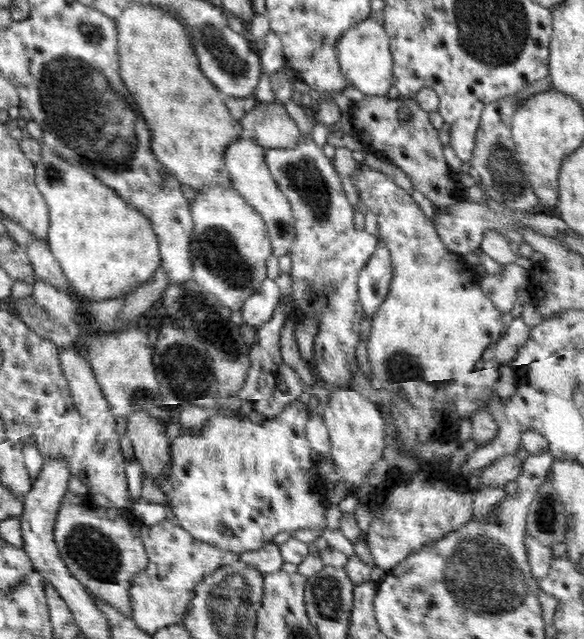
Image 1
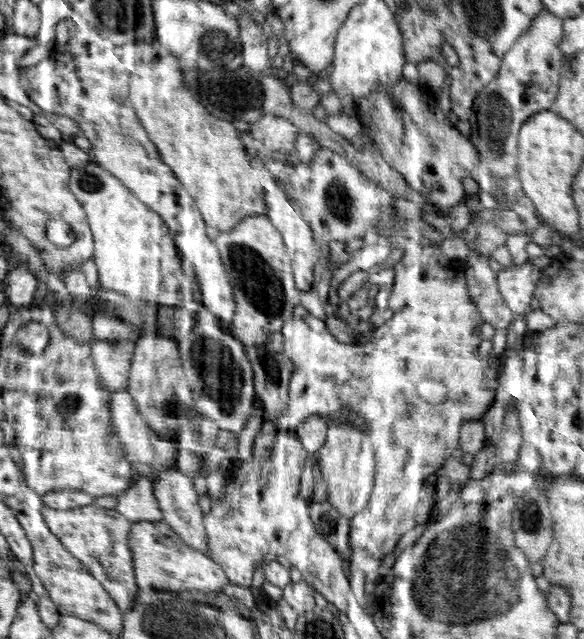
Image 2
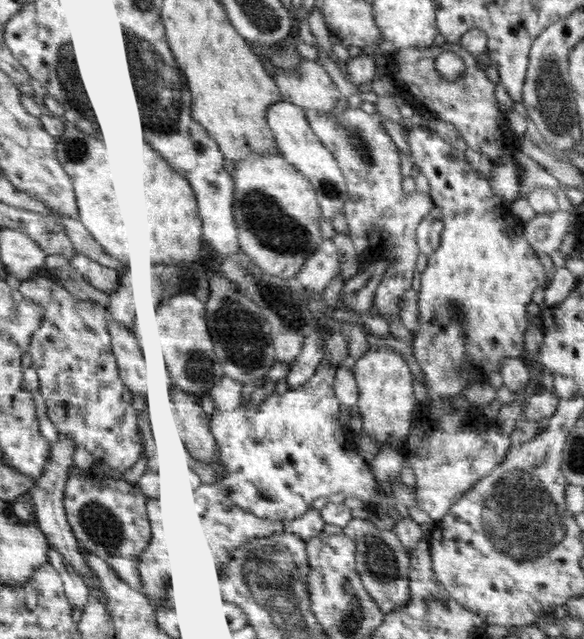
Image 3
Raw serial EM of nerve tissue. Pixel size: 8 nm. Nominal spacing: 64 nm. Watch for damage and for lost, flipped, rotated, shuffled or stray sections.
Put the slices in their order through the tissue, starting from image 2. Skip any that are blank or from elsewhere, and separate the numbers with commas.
2, 3, 1

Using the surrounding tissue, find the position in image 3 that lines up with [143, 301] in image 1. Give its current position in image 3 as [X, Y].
[190, 263]

